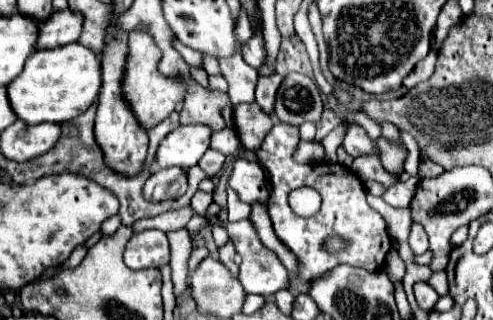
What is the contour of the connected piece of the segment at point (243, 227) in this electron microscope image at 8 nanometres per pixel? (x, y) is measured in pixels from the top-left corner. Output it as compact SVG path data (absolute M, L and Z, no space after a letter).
M240 220L240 222L234 222L234 224L228 222L226 224L226 232L228 232L236 252L242 256L238 278L242 286L244 286L246 294L260 294L266 300L270 300L274 296L274 292L278 292L282 288L288 288L288 278L290 278L288 270L284 270L282 262L278 260L278 256L272 250L262 246L262 242L258 240L256 230L250 224L250 220Z

